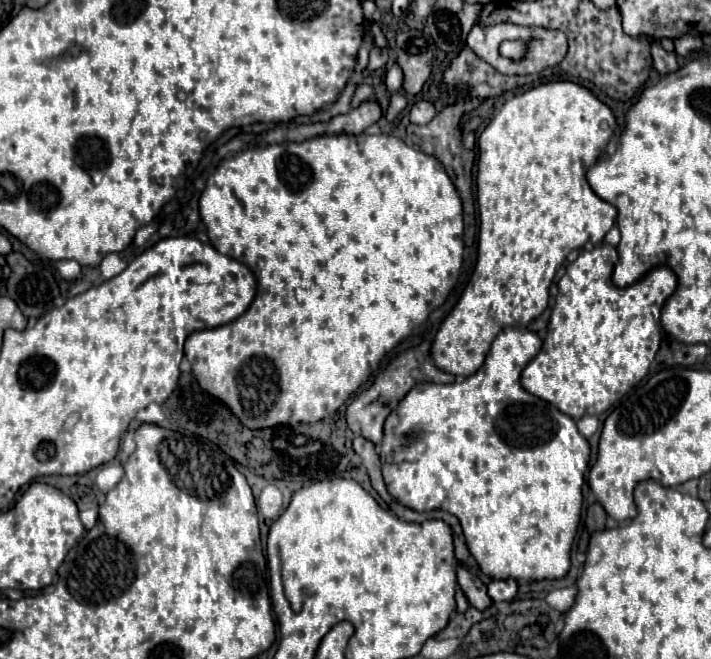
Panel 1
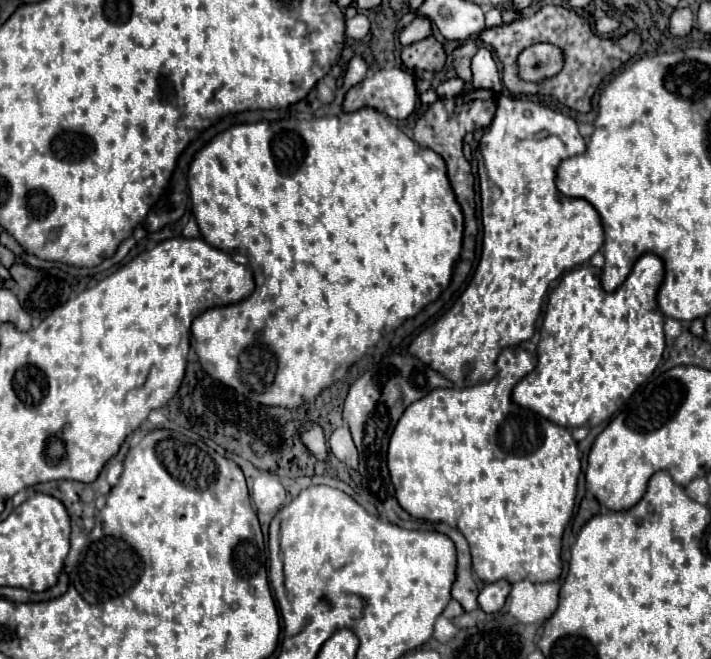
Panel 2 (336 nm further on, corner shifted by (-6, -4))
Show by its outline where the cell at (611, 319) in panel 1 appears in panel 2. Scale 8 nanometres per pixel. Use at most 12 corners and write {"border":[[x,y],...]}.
{"border":[[658,255],[612,293],[580,265],[552,291],[538,375],[514,403],[608,421],[664,353]]}

